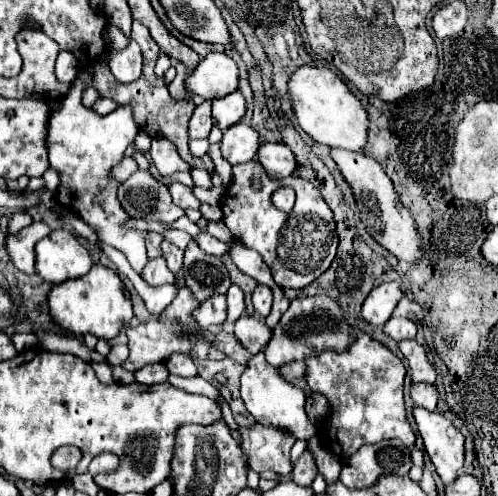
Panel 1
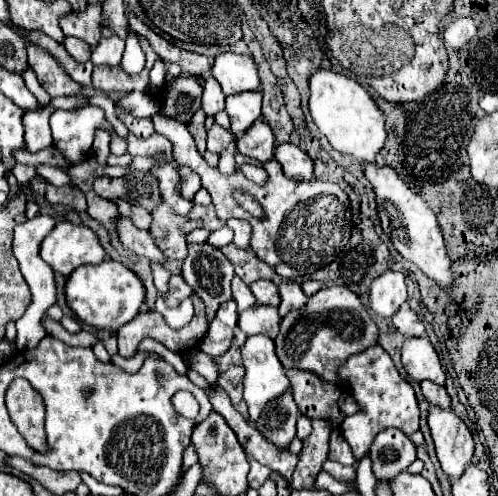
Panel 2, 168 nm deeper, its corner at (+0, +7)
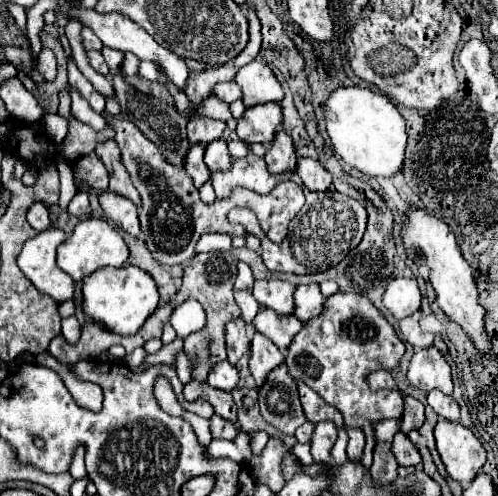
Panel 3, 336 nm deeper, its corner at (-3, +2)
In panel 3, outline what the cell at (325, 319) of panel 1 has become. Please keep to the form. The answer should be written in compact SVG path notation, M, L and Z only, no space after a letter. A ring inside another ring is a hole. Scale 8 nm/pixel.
M335 293L325 299L325 309L319 317L305 323L291 343L285 363L289 365L291 377L307 383L315 389L329 405L337 407L343 415L345 427L359 427L367 437L367 445L361 463L369 469L373 463L375 433L373 425L381 419L393 419L403 415L403 395L399 389L371 391L367 377L373 371L393 371L399 367L405 355L405 343L397 337L391 323L383 317L375 305L359 293Z

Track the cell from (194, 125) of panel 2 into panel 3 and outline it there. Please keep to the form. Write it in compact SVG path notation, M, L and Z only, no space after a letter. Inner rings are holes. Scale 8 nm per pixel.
M215 139L207 145L207 167L213 171L227 171L233 159L229 155L227 143L223 139Z

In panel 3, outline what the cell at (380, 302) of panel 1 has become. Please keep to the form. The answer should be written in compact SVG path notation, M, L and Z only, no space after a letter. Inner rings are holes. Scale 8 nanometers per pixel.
M391 279L383 295L385 307L397 317L409 317L421 309L421 291L415 279Z

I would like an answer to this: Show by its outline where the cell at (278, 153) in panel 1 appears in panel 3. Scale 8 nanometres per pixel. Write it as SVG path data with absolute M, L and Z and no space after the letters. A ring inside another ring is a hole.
M301 157L297 165L297 175L303 179L305 187L311 191L327 191L331 187L331 175L315 159Z

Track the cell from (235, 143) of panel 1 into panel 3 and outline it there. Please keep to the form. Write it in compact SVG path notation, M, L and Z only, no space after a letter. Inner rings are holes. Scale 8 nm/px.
M279 129L279 133L275 133L275 141L271 143L271 149L265 155L267 167L271 169L271 173L293 173L297 167L297 155L295 155L295 147L293 147L293 139Z

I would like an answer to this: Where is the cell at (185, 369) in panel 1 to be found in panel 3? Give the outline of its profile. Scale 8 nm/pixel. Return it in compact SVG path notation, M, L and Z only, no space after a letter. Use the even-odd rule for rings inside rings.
M221 361L219 365L215 365L215 369L211 369L207 381L215 389L233 391L237 387L237 383L239 383L239 369L229 365L227 361Z

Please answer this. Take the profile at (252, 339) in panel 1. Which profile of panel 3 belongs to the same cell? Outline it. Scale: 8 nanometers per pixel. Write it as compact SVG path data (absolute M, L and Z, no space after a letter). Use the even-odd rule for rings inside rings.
M259 309L259 313L253 319L253 327L269 337L283 353L289 349L293 337L303 329L303 321L299 321L295 315L277 315L271 309Z

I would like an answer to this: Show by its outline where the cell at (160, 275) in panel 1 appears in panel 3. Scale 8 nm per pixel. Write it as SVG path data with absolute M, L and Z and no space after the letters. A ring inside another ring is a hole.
M105 189L105 191L99 191L99 203L101 203L105 215L107 215L111 221L115 221L123 231L131 233L133 237L139 235L137 207L135 207L129 199L121 197L121 195L115 193L115 191Z

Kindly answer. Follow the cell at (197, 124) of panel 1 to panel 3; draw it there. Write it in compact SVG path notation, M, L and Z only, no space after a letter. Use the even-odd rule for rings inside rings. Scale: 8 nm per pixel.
M229 81L229 83L217 83L215 85L215 93L221 101L227 101L227 103L233 103L237 99L241 99L241 87L235 85L235 81Z

